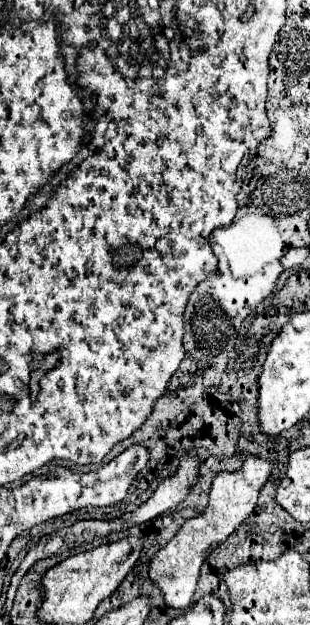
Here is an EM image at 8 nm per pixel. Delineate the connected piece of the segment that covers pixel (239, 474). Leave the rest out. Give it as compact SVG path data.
M254 454L246 456L244 464L236 472L218 472L212 480L210 488L210 502L202 514L188 520L178 534L156 552L150 560L150 580L164 592L164 600L172 608L188 608L196 590L196 582L200 576L200 568L206 556L222 544L256 508L258 492L266 484L272 474L274 464L262 460Z

